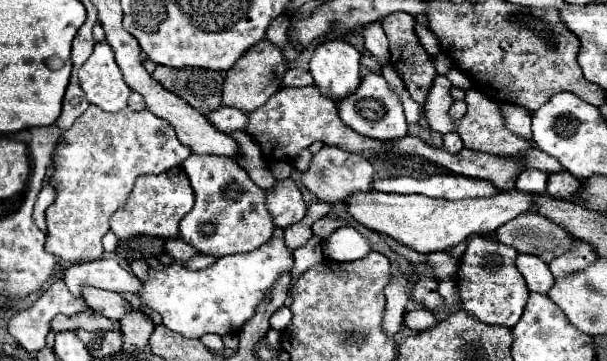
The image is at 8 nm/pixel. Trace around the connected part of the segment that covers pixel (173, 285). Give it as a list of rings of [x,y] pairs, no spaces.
[[[272,237],[266,245],[260,245],[250,253],[226,255],[202,271],[188,271],[178,263],[166,265],[164,271],[150,269],[150,279],[144,283],[140,299],[162,315],[162,323],[168,329],[188,339],[200,339],[206,333],[238,333],[240,327],[252,319],[258,303],[278,275],[290,271],[292,265],[294,259],[286,249],[284,239]]]

